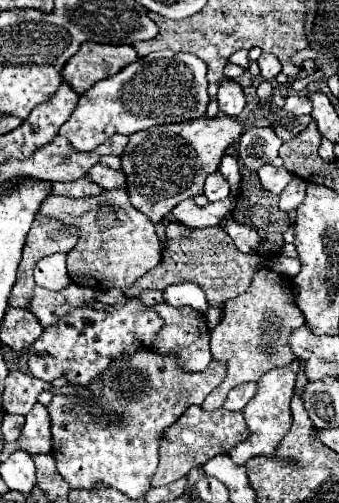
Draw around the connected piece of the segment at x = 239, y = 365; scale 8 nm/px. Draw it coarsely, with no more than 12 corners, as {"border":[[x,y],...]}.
{"border":[[259,269],[223,305],[211,357],[227,367],[201,407],[293,363],[305,317],[291,279]]}

